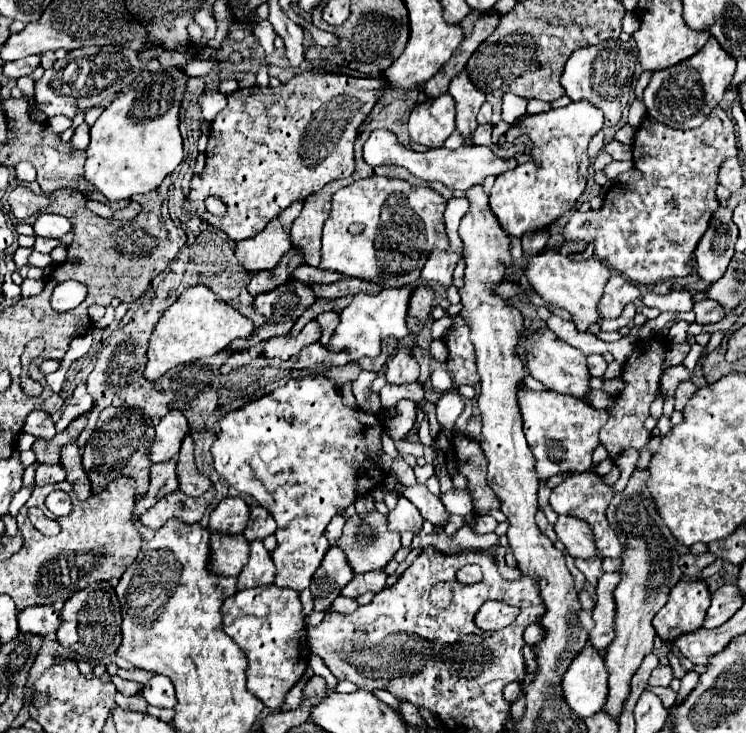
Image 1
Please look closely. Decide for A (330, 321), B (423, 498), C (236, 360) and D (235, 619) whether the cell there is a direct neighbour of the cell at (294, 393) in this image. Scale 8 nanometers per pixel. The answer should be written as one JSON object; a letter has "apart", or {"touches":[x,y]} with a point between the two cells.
{"A":"apart","B":"apart","C":"apart","D":{"touches":[286,587]}}

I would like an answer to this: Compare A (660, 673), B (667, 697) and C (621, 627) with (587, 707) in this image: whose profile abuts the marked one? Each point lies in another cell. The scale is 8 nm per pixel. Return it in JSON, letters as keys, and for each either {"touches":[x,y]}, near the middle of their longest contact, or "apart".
{"A":"apart","B":"apart","C":{"touches":[607,680]}}

